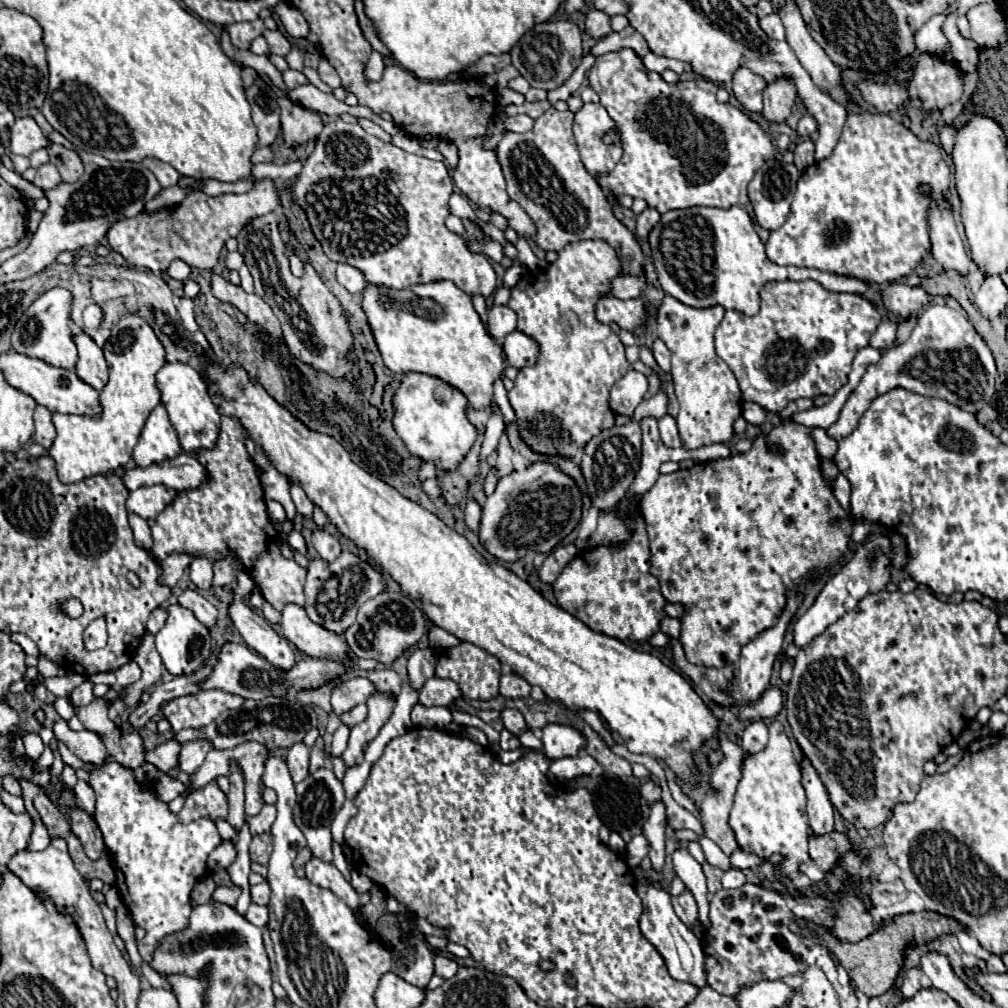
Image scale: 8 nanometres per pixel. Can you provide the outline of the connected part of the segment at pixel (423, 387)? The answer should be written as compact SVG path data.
M405 373L399 389L393 395L393 409L393 427L405 443L409 455L421 461L431 461L445 473L457 469L479 435L477 427L471 425L465 415L467 397L439 377Z

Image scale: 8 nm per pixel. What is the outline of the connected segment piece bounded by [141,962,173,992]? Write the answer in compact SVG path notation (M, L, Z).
M143 962L141 973L148 980L152 987L164 988L173 992L172 987L169 985L169 983L154 969L152 969L147 962Z

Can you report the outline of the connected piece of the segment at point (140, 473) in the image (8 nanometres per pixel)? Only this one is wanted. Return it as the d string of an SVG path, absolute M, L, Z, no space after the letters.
M183 451L173 459L165 459L165 463L127 469L121 479L129 491L159 483L175 491L185 491L189 487L199 487L205 481L205 467L201 467L193 455Z

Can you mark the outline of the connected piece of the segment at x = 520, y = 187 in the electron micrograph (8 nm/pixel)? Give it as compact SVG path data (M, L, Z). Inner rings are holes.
M551 107L545 115L535 119L535 127L531 131L527 131L527 133L505 131L503 133L501 141L495 147L495 153L497 153L499 165L501 165L505 181L507 181L507 193L537 223L535 243L541 249L561 251L567 243L575 243L575 241L583 241L583 239L603 239L617 251L617 255L621 259L621 269L625 275L643 275L645 255L641 251L641 245L637 243L635 235L613 215L611 203L607 201L599 183L585 169L585 165L579 157L571 127L573 127L573 113L571 111L557 111L555 107Z

